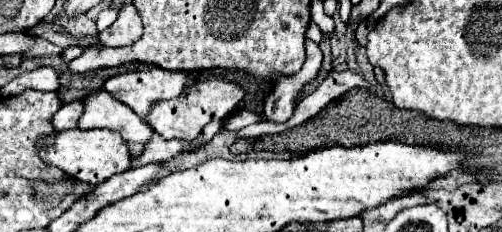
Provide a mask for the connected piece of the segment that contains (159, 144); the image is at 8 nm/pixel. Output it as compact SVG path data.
M153 132L151 142L145 144L143 152L137 158L131 158L131 168L147 166L147 164L159 164L173 160L187 152L191 148L191 142L179 142L179 140L163 140L157 132Z

